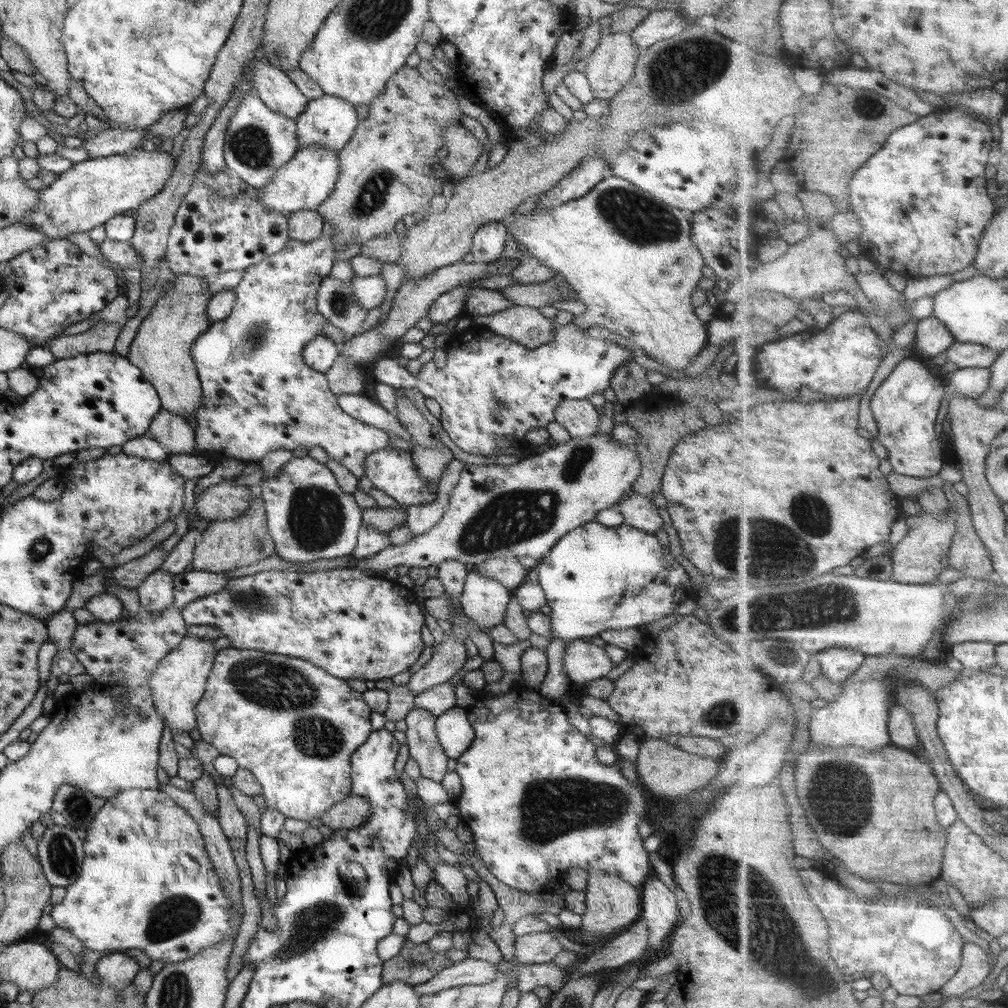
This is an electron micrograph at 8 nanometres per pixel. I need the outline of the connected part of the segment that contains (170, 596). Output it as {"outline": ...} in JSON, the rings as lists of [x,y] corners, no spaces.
{"outline":[[[162,568],[156,569],[138,585],[137,592],[144,613],[158,614],[174,606],[174,574]]]}

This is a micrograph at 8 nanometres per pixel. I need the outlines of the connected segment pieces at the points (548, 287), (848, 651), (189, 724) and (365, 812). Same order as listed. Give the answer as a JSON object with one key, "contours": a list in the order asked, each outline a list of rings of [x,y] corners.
{"contours":[[[[548,280],[544,284],[518,284],[508,286],[501,290],[504,296],[514,302],[516,306],[532,307],[553,304],[554,301],[568,300],[570,295],[578,292],[567,283],[566,286],[558,286],[556,280]]],[[[828,648],[816,654],[825,676],[834,683],[843,685],[855,676],[866,662],[867,654],[852,648]]],[[[188,634],[176,648],[170,650],[170,652],[158,662],[156,671],[149,679],[149,688],[151,689],[155,710],[160,714],[160,717],[165,721],[165,726],[170,731],[174,731],[176,734],[183,732],[190,733],[197,728],[196,706],[203,698],[206,682],[211,672],[216,653],[218,653],[218,650],[214,648],[214,640],[192,637]]],[[[350,794],[342,802],[334,804],[328,812],[324,812],[319,819],[322,825],[335,830],[348,830],[364,825],[369,816],[369,803],[356,794]]]]}

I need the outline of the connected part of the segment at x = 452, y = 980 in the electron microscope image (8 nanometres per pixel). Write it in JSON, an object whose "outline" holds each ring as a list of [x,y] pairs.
{"outline":[[[468,957],[463,961],[454,961],[449,967],[440,969],[434,978],[415,984],[414,992],[422,996],[465,984],[486,984],[496,977],[496,973],[498,973],[498,967],[494,964]]]}

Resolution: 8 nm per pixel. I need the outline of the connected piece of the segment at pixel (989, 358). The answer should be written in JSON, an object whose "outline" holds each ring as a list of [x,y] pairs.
{"outline":[[[960,343],[948,349],[948,361],[962,368],[992,368],[1000,359],[1002,352],[980,344]]]}

